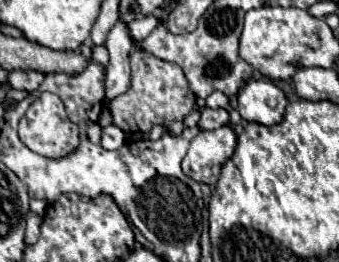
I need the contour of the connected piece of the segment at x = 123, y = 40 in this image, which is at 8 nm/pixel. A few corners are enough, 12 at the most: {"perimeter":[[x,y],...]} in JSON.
{"perimeter":[[117,22],[105,42],[107,104],[131,88],[133,40]]}

